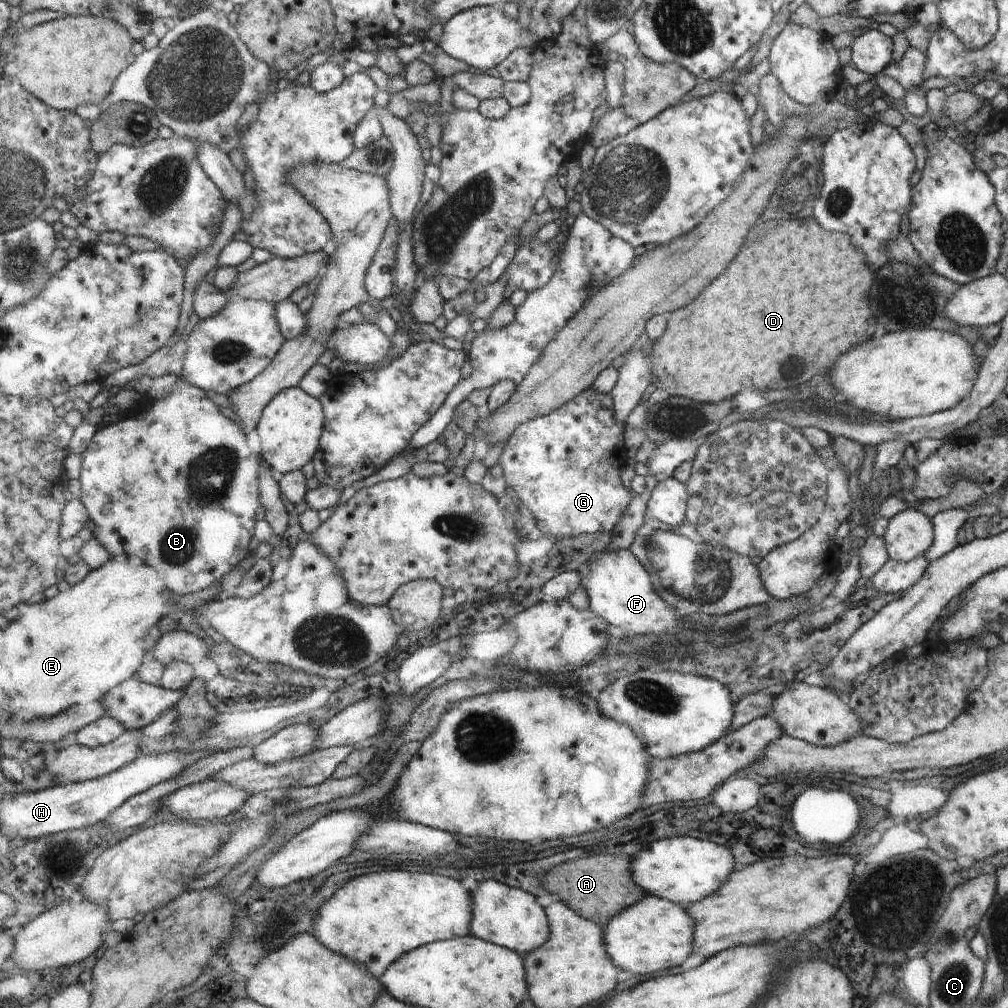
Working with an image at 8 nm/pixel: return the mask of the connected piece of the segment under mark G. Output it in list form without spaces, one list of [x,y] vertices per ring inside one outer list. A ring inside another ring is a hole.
[[[586,389],[560,409],[518,425],[499,458],[507,486],[514,489],[521,504],[532,512],[539,527],[558,540],[612,531],[630,502],[630,492],[620,482],[622,466],[626,464],[624,427],[613,416],[613,395]]]

